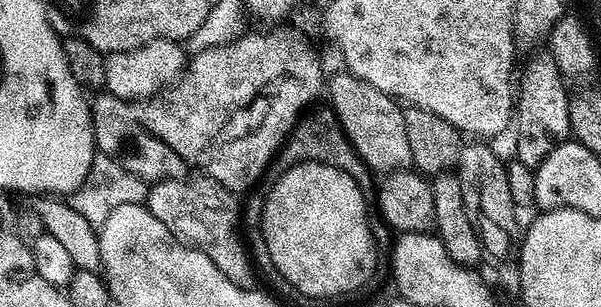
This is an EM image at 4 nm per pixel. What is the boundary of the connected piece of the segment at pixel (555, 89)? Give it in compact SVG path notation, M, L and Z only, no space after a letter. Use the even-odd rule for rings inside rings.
M550 56L535 58L528 64L523 72L523 80L517 84L517 101L513 106L513 131L515 130L514 157L521 163L532 168L539 166L553 148L571 138L571 125L569 124L569 89L565 83L565 75L559 69L555 59Z

